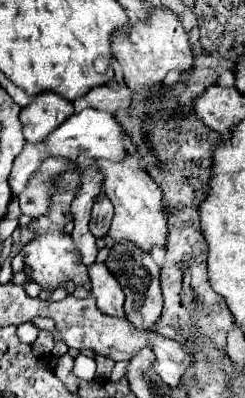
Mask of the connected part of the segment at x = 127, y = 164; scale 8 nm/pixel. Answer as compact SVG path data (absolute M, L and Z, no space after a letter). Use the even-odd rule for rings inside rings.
M128 152L128 156L124 156L124 160L120 162L110 162L110 160L94 160L94 162L100 174L104 176L104 184L102 184L104 194L114 206L115 215L108 232L113 240L115 242L126 240L140 246L146 252L150 250L152 244L164 248L166 218L164 218L163 194L158 184L146 172L138 172L142 170L138 156ZM138 174L146 174L146 176L138 176Z

